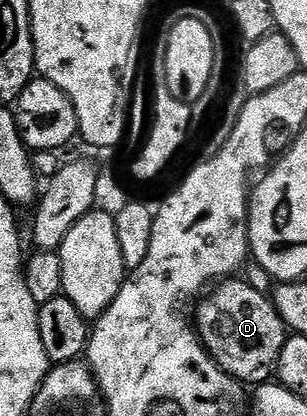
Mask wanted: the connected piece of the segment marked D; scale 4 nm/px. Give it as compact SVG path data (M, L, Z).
M229 277L218 282L200 300L202 303L196 304L195 326L202 345L223 371L242 385L260 385L274 378L287 338L287 328L272 298L264 295L259 288L239 280Z

